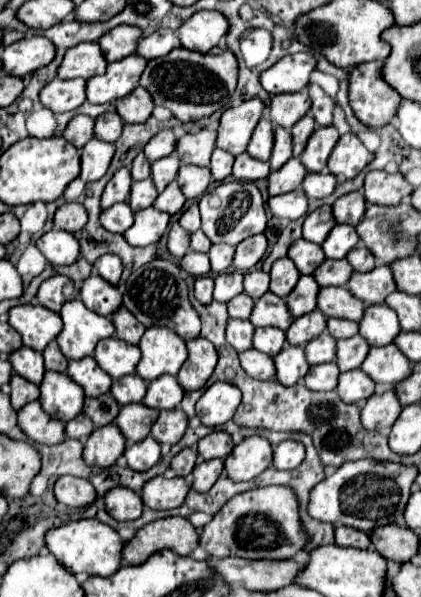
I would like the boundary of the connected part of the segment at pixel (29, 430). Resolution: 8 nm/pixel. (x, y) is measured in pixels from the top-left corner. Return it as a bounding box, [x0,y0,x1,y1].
[18,402,66,446]

